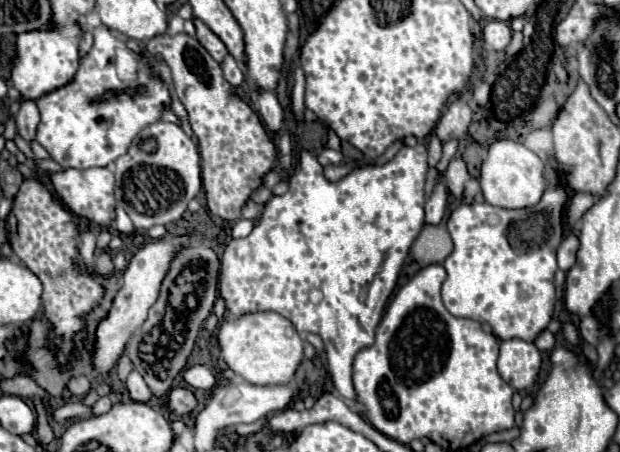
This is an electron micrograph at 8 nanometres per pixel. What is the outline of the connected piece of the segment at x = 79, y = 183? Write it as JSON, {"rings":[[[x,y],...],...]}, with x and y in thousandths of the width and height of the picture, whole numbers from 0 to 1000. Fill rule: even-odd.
{"rings":[[[145,369],[145,374],[100,374],[81,383],[81,405],[97,440],[97,449],[123,471],[126,480],[139,485],[148,498],[181,502],[187,480],[187,440],[184,440],[184,383],[174,369]]]}

